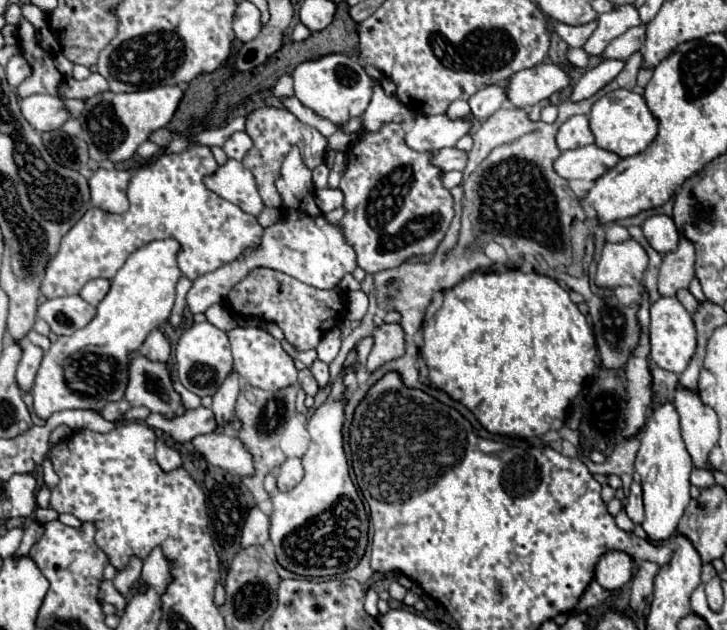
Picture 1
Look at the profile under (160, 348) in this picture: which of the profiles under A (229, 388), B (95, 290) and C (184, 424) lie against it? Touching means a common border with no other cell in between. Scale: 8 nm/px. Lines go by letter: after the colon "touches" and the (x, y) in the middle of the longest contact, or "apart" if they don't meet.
A: apart
B: apart
C: apart

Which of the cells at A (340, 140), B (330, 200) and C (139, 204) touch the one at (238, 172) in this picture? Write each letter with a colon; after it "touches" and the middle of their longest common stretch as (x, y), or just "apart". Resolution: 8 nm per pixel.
A: apart
B: apart
C: touches (222, 197)

